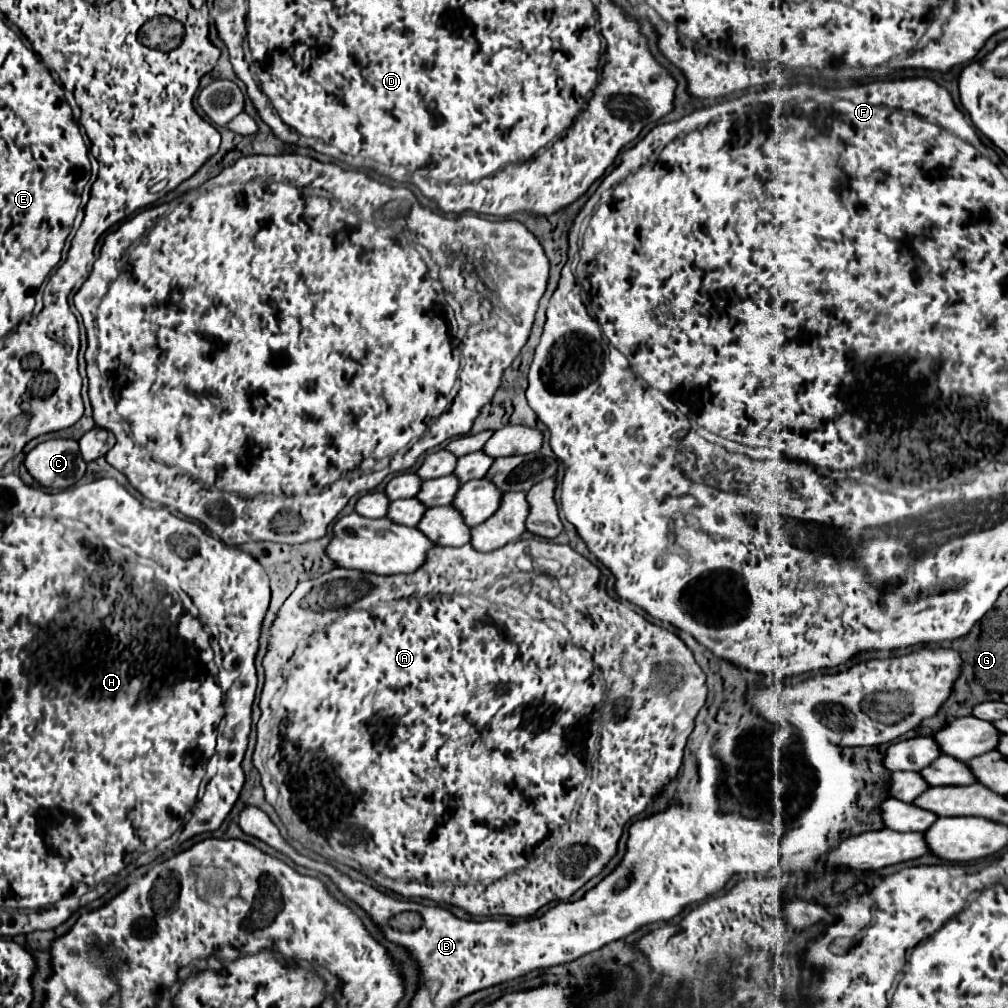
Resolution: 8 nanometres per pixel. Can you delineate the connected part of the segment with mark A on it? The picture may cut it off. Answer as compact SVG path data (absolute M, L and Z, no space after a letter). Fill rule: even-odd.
M539 538L514 540L488 554L478 552L472 544L460 548L436 546L436 550L428 552L426 564L412 574L380 576L364 574L362 570L334 568L324 576L300 582L284 602L274 622L268 654L264 656L264 668L266 684L260 696L262 716L258 720L254 766L262 776L262 786L270 804L272 776L278 784L278 800L274 808L292 836L288 839L292 847L304 855L318 852L335 867L338 862L343 862L372 878L378 887L390 888L408 898L430 898L434 902L454 904L472 916L506 914L526 918L552 900L570 898L592 876L600 874L604 864L618 850L624 824L632 816L640 814L648 806L650 798L676 776L686 740L694 728L694 718L704 706L708 692L706 676L696 664L692 650L686 648L674 632L652 624L642 612L608 596L606 578L588 558L569 545ZM522 554L560 560L562 568L572 572L574 586L566 590L564 600L544 598L538 594L526 596L514 590L514 578L510 572L514 572L514 560ZM478 596L486 600L482 608L478 606ZM494 602L500 602L500 606L512 606L512 610L524 610L530 618L492 618L490 608ZM280 686L280 706L284 716L278 724L278 766L272 766L272 702L276 702ZM510 874L516 874L516 882L496 882Z

